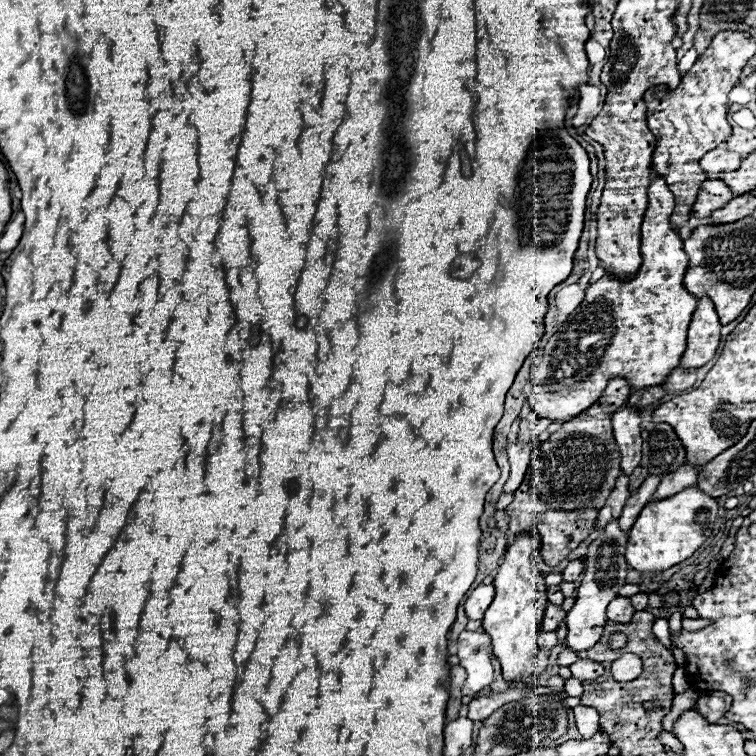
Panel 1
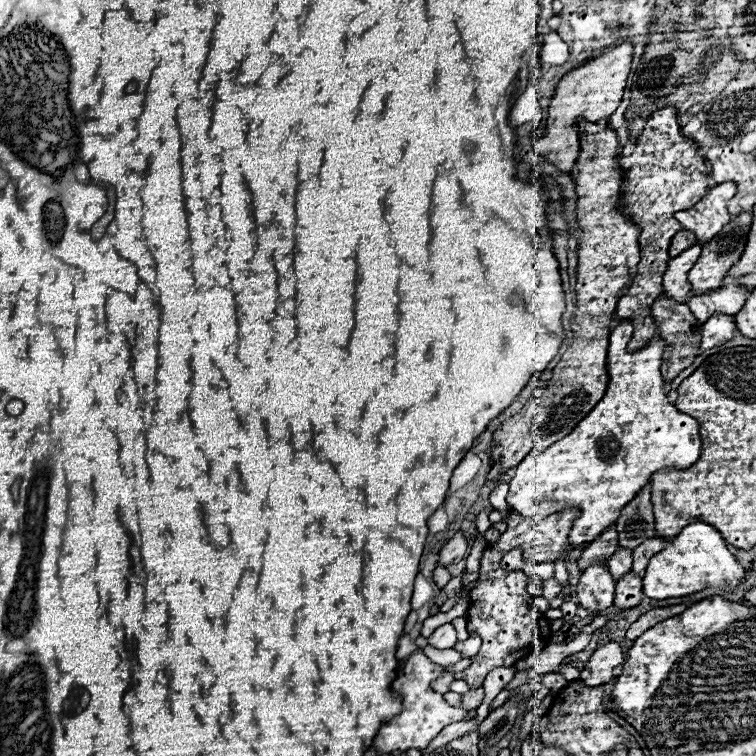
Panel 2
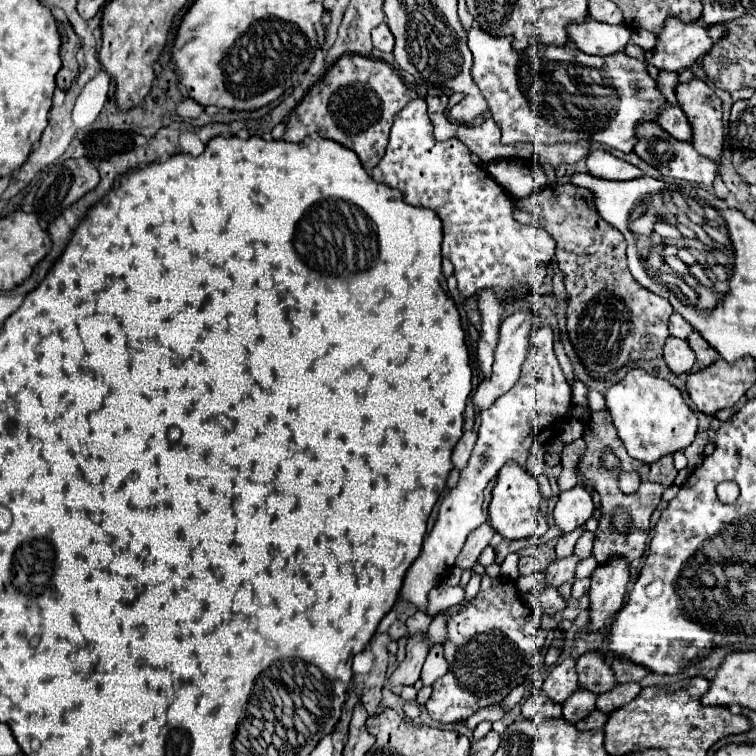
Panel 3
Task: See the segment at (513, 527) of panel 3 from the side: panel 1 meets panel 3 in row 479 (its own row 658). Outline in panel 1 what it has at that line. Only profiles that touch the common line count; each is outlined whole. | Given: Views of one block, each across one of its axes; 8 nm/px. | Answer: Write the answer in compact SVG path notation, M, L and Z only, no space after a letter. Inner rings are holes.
M534 530L522 532L506 546L504 562L498 568L494 578L496 596L482 618L482 628L492 636L494 656L502 664L502 676L506 682L516 682L528 686L534 682L534 658L538 654L536 636L540 630L540 622L544 618L544 610L548 606L546 598L546 582L544 576L536 570L532 554L538 550L538 534Z

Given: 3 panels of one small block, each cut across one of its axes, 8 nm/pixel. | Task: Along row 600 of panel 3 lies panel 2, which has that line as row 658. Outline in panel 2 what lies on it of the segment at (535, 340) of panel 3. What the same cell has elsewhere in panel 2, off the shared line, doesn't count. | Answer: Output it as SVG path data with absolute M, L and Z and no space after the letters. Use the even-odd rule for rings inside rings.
M418 650L416 654L412 654L404 666L400 668L400 674L396 676L396 680L392 682L392 690L402 698L402 712L398 716L394 716L392 720L388 720L380 730L378 734L374 736L374 742L372 746L376 748L378 754L392 754L396 750L410 750L410 748L426 748L430 744L430 740L434 736L438 736L438 732L452 724L452 722L458 722L466 716L466 710L460 710L460 708L454 708L450 706L442 694L434 692L430 688L430 682L434 678L438 678L440 674L444 674L444 668L430 662L422 650Z

